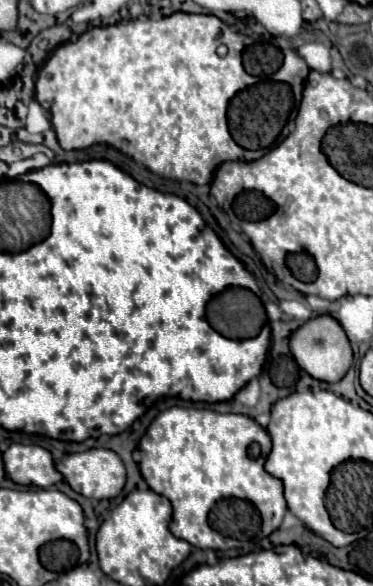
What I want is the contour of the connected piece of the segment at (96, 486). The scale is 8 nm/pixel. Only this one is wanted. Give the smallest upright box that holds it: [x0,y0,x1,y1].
[56,449,126,499]

